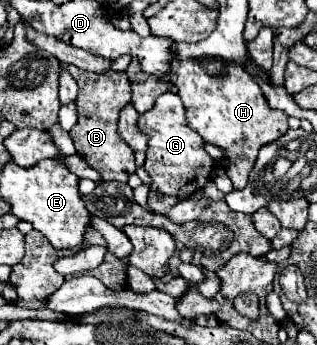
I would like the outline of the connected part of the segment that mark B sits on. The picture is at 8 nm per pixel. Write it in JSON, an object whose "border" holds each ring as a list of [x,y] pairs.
{"border":[[[69,65],[69,71],[79,83],[79,95],[77,95],[79,121],[69,131],[69,137],[73,139],[77,153],[99,173],[103,181],[115,179],[115,181],[127,183],[129,175],[135,173],[135,159],[133,159],[131,147],[127,147],[117,133],[117,119],[119,119],[119,111],[131,99],[129,81],[101,81],[97,79],[99,75],[81,71],[79,67],[73,67],[73,65]]]}

